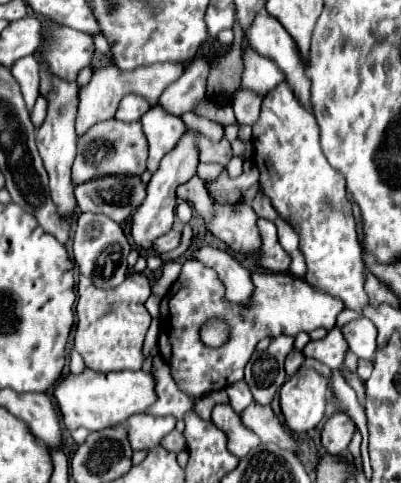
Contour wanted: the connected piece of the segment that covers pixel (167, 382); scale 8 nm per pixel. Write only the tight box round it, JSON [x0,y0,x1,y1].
[148,355,194,419]

